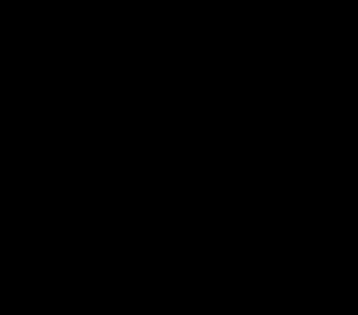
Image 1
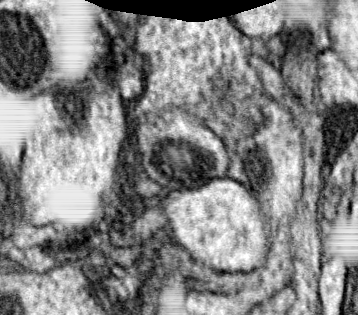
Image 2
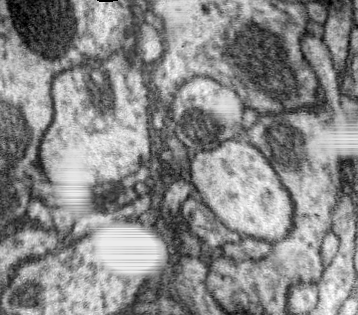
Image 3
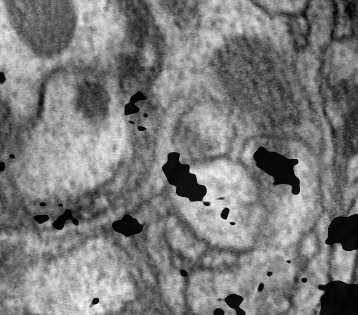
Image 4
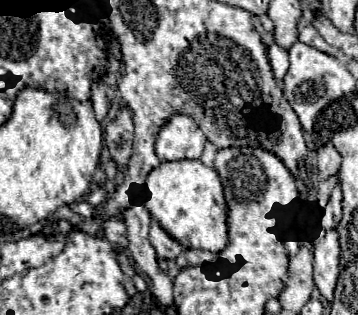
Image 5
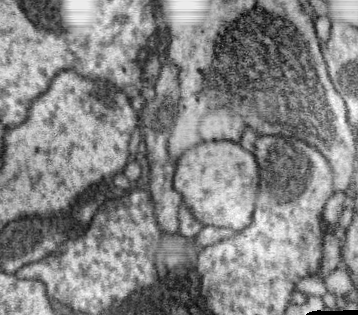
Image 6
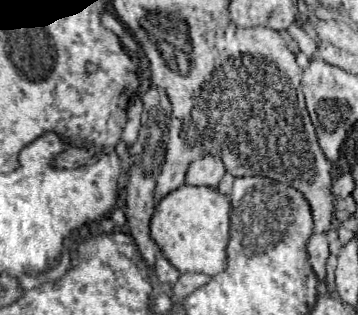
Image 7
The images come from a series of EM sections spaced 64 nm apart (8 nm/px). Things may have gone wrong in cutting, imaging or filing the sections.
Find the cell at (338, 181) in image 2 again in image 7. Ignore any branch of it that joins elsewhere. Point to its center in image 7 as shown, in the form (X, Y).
(343, 186)

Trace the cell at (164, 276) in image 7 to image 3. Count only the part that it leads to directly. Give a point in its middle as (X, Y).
(199, 217)

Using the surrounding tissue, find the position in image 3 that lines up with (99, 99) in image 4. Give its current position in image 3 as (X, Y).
(107, 99)

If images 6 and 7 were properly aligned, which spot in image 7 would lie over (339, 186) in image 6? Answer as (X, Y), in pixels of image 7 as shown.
(321, 218)

